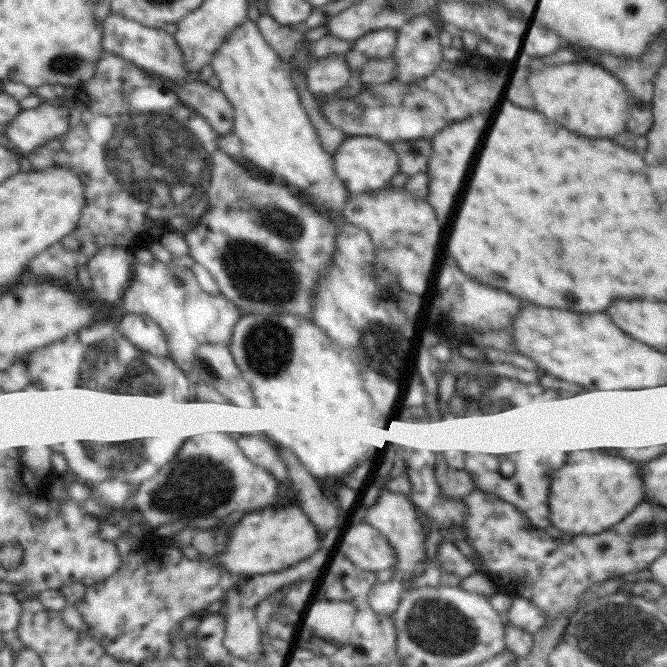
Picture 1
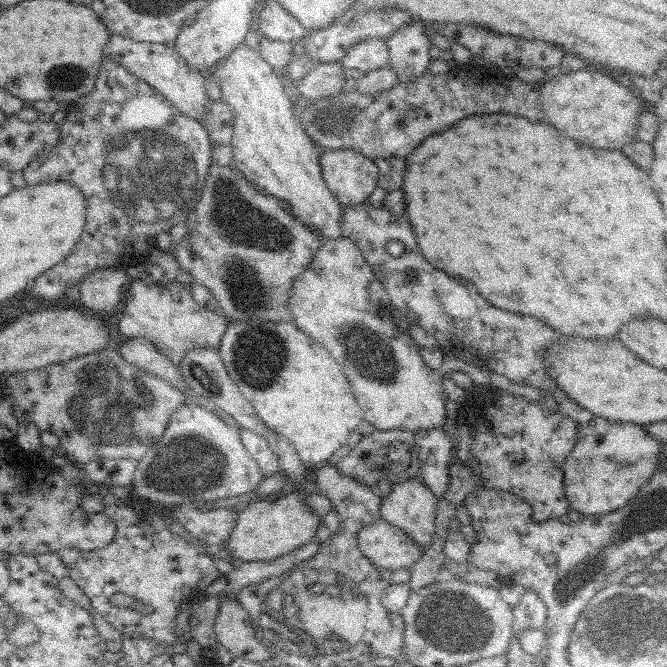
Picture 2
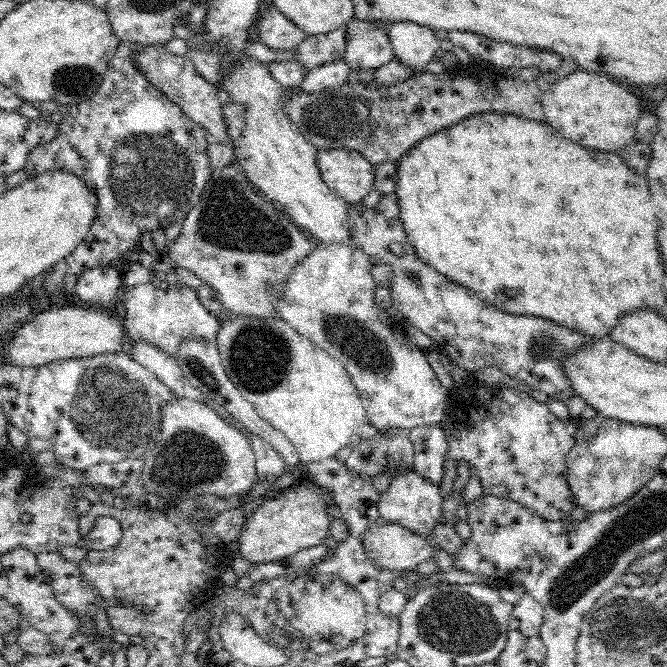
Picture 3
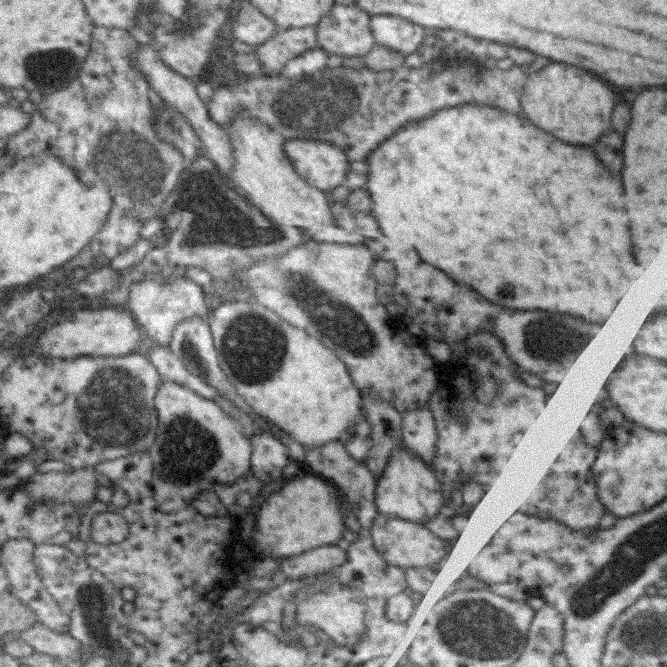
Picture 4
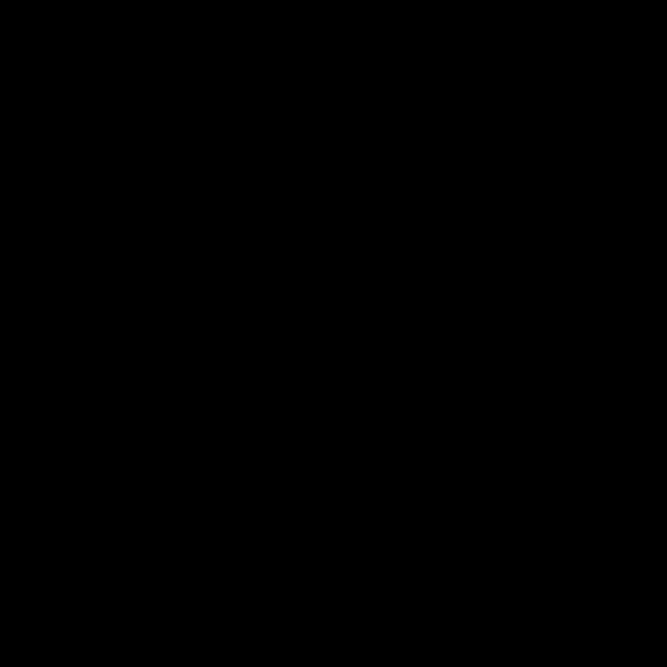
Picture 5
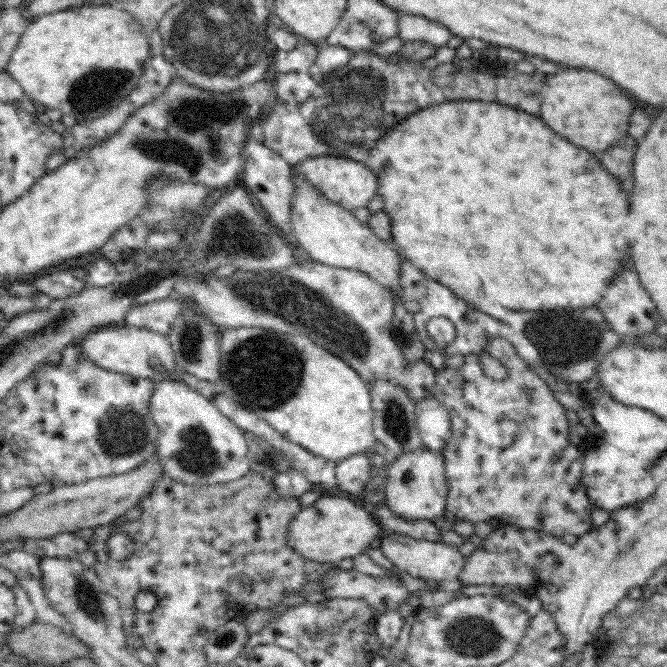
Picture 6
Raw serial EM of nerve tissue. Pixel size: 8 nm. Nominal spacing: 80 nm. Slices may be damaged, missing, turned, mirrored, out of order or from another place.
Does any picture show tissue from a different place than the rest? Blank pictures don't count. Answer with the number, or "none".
none

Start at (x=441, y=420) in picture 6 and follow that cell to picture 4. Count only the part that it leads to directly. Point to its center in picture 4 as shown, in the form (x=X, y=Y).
(x=420, y=431)

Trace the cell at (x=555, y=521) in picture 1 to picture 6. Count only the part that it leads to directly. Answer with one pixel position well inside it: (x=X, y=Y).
(x=624, y=463)

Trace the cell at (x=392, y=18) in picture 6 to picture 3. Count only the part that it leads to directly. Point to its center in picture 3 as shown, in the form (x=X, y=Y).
(x=369, y=47)

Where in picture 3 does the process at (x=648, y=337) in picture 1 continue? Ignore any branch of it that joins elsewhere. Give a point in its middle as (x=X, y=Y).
(x=645, y=332)

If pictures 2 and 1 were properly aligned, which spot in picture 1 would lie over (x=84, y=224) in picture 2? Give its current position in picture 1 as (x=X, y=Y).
(x=92, y=202)

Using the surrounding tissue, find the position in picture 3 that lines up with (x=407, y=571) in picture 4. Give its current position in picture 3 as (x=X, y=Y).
(x=400, y=573)

